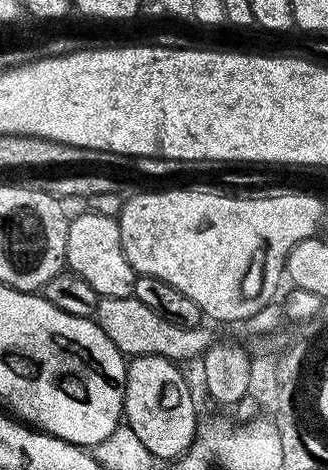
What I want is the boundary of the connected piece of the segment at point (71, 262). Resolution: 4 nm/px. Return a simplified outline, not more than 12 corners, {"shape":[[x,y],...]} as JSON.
{"shape":[[82,211],[67,230],[68,271],[100,297],[127,298],[138,273],[117,220]]}

